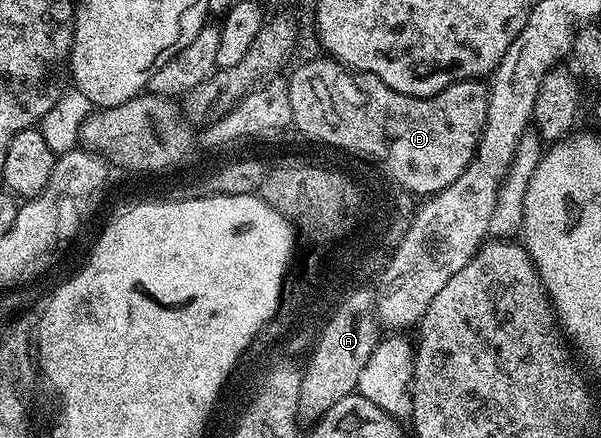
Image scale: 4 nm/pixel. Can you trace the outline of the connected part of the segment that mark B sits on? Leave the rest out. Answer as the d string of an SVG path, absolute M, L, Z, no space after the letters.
M332 57L324 58L303 64L287 79L291 93L293 127L301 130L306 140L323 143L372 161L394 179L392 182L398 188L408 191L414 197L438 195L467 169L477 152L477 142L481 139L489 108L489 88L484 82L464 79L461 83L451 84L438 95L420 99L392 91L387 85L383 85L383 81L379 81L379 77L368 75L366 71L352 70Z

